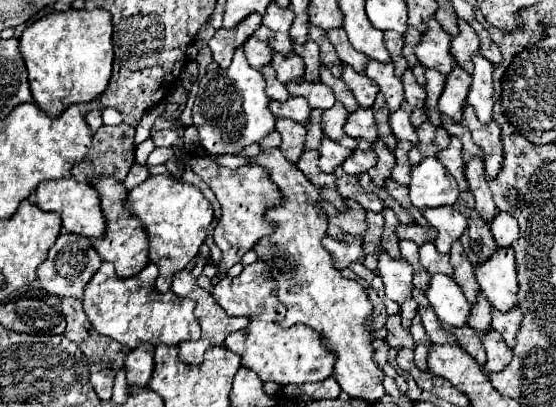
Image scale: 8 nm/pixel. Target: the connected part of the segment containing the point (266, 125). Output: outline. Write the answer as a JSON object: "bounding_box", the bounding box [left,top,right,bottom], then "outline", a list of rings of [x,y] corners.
{"bounding_box":[193,49,275,155],"outline":[[[241,49],[233,53],[233,61],[225,71],[207,71],[199,77],[199,91],[193,103],[193,125],[199,131],[201,145],[213,155],[239,153],[245,145],[259,143],[275,129],[275,117],[269,111],[269,97],[265,95],[265,79],[247,63]]]}

